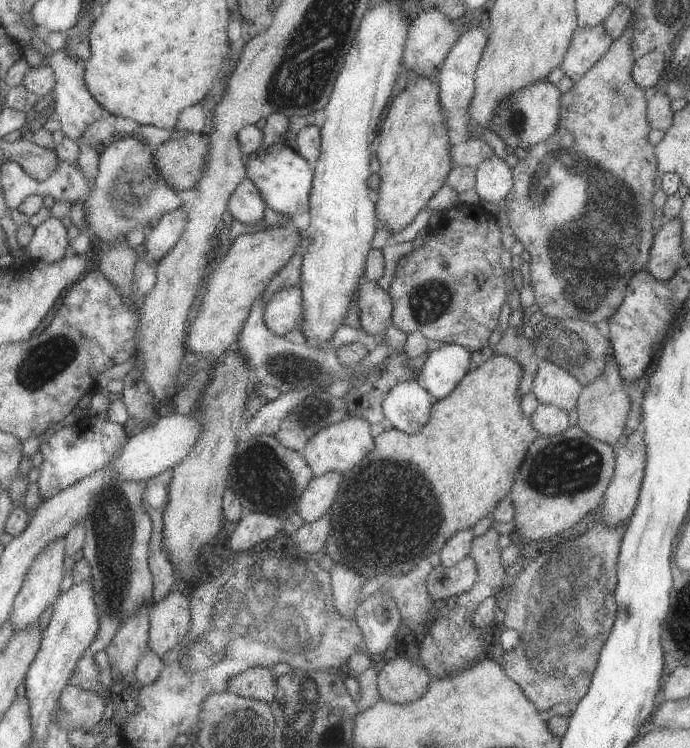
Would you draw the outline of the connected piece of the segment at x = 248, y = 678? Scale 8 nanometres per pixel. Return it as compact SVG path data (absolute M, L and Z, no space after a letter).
M249 668L229 680L229 692L241 698L271 704L277 692L275 674L271 668Z

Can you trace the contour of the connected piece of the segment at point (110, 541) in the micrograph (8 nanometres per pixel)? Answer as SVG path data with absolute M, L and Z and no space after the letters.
M121 450L117 454L113 454L109 458L109 462L103 466L109 476L111 482L105 484L91 500L89 504L89 514L85 516L83 524L85 524L85 542L83 542L83 558L89 564L91 570L91 580L93 580L93 588L95 588L95 602L97 602L97 616L99 616L99 630L93 638L93 642L87 648L87 656L93 656L95 652L103 652L107 648L107 644L113 640L117 626L121 624L121 620L125 620L125 616L129 616L131 612L135 612L141 604L151 604L153 598L153 576L149 572L149 540L153 534L153 524L149 514L143 508L143 490L147 486L147 482L127 482L127 480L119 480L117 474L113 472L115 468L115 460L121 454Z

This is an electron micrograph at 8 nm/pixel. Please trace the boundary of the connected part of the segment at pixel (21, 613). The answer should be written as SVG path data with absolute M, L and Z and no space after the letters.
M57 538L49 542L33 560L33 564L27 568L27 574L23 578L23 584L15 596L13 608L9 612L9 622L13 624L15 630L29 628L31 624L37 622L43 610L47 610L49 604L53 604L59 598L59 584L63 578L63 558L65 558L65 538Z

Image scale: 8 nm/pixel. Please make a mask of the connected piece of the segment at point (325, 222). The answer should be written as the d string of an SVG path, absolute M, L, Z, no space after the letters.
M383 2L377 4L377 8L371 8L365 12L359 30L355 34L351 50L345 54L343 66L335 78L331 96L327 106L323 108L323 124L321 124L321 154L317 162L313 164L313 182L311 182L311 192L309 192L309 226L303 230L301 240L297 242L297 250L301 260L301 276L299 276L299 286L301 286L301 296L303 296L303 306L305 306L305 316L301 324L301 334L307 340L307 346L321 348L323 344L329 342L333 332L341 326L341 320L347 312L347 304L351 302L353 292L357 290L361 278L363 278L363 268L367 260L367 252L375 246L373 240L375 230L377 230L377 214L375 214L375 204L367 198L369 186L367 180L371 176L369 172L369 152L367 146L373 142L383 112L389 104L391 90L399 88L401 82L393 74L397 66L401 66L401 48L403 40L407 34L407 22L397 4L393 2Z

